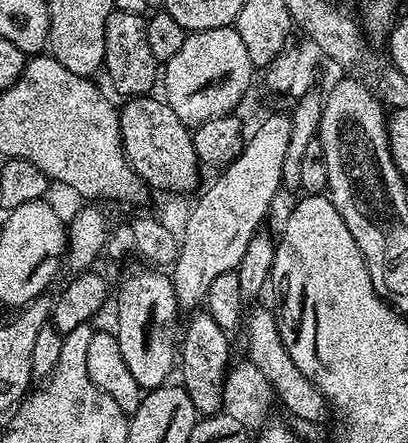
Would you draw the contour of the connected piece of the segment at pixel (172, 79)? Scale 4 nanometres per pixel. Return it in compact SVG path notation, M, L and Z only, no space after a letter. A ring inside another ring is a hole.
M218 27L197 33L189 32L182 48L162 69L163 100L182 119L182 123L195 127L210 119L227 117L248 93L252 85L254 66L246 55L246 43L234 27Z

